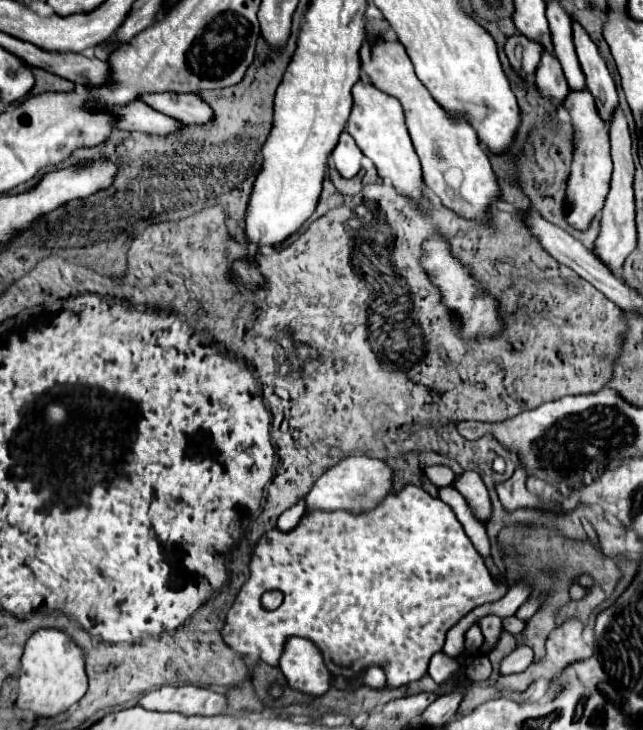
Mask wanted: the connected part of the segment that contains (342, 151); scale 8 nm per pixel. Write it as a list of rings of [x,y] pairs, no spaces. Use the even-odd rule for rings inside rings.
[[[346,131],[338,137],[334,153],[330,153],[330,155],[332,155],[334,165],[340,171],[340,175],[348,177],[348,179],[360,171],[360,159],[364,157],[362,151],[358,149],[356,141]]]

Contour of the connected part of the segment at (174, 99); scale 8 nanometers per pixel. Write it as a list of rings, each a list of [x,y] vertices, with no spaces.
[[[142,93],[138,99],[150,105],[152,109],[158,109],[160,113],[166,113],[168,117],[180,121],[180,123],[206,123],[214,117],[212,109],[198,97],[198,95],[178,95],[178,93]]]

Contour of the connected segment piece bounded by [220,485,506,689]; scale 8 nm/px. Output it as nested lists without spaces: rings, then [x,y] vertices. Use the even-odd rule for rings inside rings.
[[[406,485],[400,491],[392,491],[374,509],[360,511],[360,513],[352,513],[352,511],[346,511],[346,509],[336,509],[336,511],[312,509],[310,513],[306,511],[304,517],[300,519],[300,523],[292,531],[288,531],[288,533],[284,533],[280,529],[266,531],[258,539],[254,549],[252,549],[252,557],[250,557],[248,569],[250,569],[250,577],[240,587],[234,603],[230,605],[228,613],[226,613],[224,627],[220,629],[222,639],[224,639],[224,643],[228,647],[232,647],[240,655],[254,655],[254,657],[262,659],[264,663],[268,663],[272,667],[278,667],[278,661],[280,661],[282,649],[286,645],[286,639],[290,639],[290,637],[306,637],[308,641],[312,641],[320,649],[324,659],[330,659],[330,663],[328,663],[330,669],[342,667],[346,671],[346,675],[344,675],[346,679],[354,679],[356,673],[362,673],[366,667],[372,667],[372,665],[366,665],[366,661],[368,661],[368,663],[376,663],[376,667],[384,669],[384,673],[386,673],[386,687],[392,687],[392,689],[408,685],[408,683],[414,683],[414,681],[420,681],[426,675],[426,671],[428,671],[430,657],[434,653],[442,651],[442,645],[444,645],[448,629],[454,627],[474,607],[498,601],[506,593],[506,579],[502,577],[500,581],[494,581],[494,577],[492,577],[490,569],[486,567],[482,555],[474,549],[472,541],[466,537],[466,533],[464,533],[460,521],[456,519],[454,511],[444,501],[440,501],[436,497],[430,497],[424,489],[420,489],[416,485]],[[272,589],[282,591],[284,601],[282,601],[282,605],[278,609],[264,611],[264,609],[260,609],[260,595],[264,591],[272,591]]]

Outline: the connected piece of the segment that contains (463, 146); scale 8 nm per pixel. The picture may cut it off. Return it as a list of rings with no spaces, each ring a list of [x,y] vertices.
[[[376,39],[370,47],[370,59],[362,63],[374,87],[396,97],[402,103],[406,127],[420,157],[424,183],[440,197],[442,205],[454,209],[466,219],[488,219],[490,201],[498,199],[498,183],[488,161],[488,153],[482,149],[476,131],[464,117],[448,117],[448,113],[434,101],[430,91],[414,73],[414,65],[406,55],[402,43]]]

